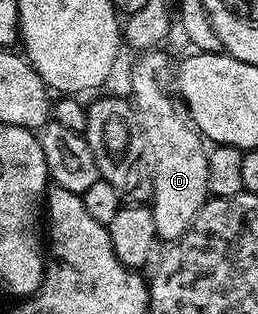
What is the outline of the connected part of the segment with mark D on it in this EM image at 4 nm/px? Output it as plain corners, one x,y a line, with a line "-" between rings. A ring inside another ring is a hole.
146,53
135,58
138,60
130,71
129,94
138,112
138,119
142,122
148,154
152,160
154,194
150,212
156,221
156,233
159,240
173,241
189,229
210,195
206,156
208,147
203,136
184,118
179,104
170,100
170,95
162,84
162,70
166,67
166,59
158,54
162,53

